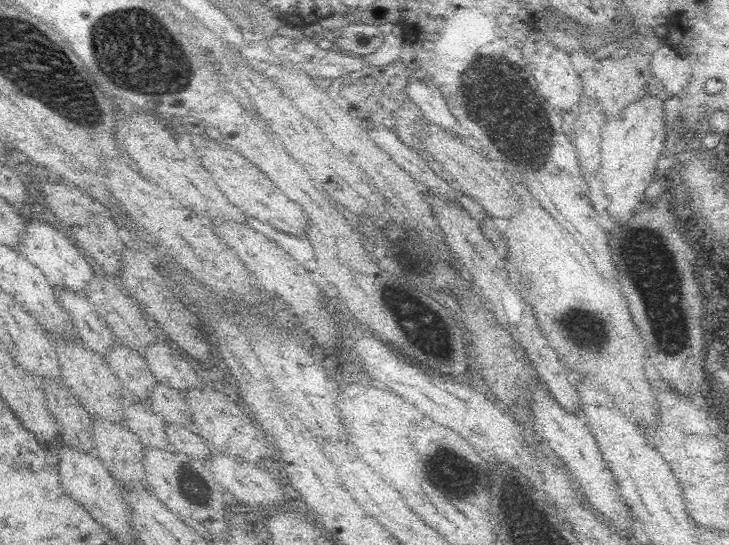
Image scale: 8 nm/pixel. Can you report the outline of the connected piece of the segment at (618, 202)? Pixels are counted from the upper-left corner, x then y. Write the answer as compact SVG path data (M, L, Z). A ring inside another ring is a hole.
M642 94L630 102L614 120L604 124L600 178L604 182L606 194L612 196L608 212L614 222L624 222L632 214L636 204L642 200L644 190L654 180L656 162L662 154L664 140L666 124L662 98L644 98Z

